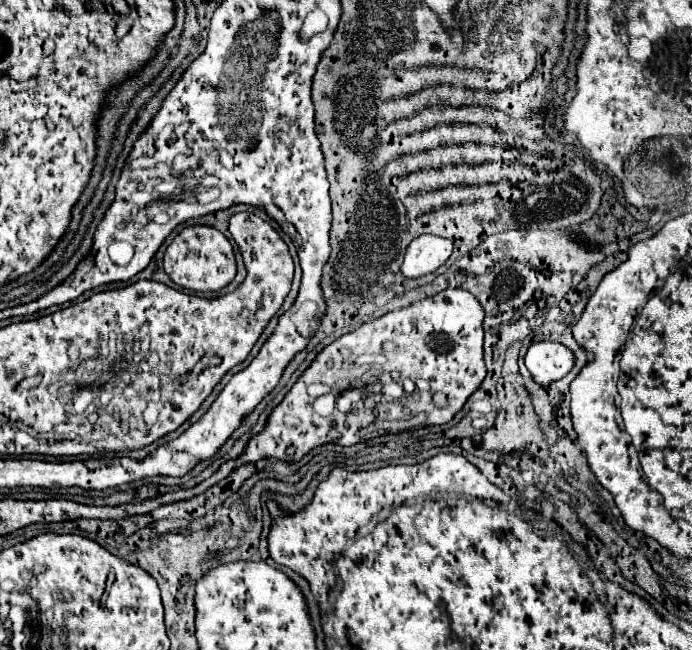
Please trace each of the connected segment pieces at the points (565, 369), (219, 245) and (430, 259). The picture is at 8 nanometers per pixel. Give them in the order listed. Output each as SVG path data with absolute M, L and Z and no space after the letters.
M534 342L526 356L526 368L532 372L534 380L542 386L548 386L554 380L564 378L574 366L574 354L560 342Z
M186 226L166 248L164 272L174 284L192 292L214 292L226 288L236 276L236 256L230 240L214 226Z
M420 234L406 248L402 274L408 278L418 278L434 272L450 258L450 254L452 244L448 238L436 234Z

